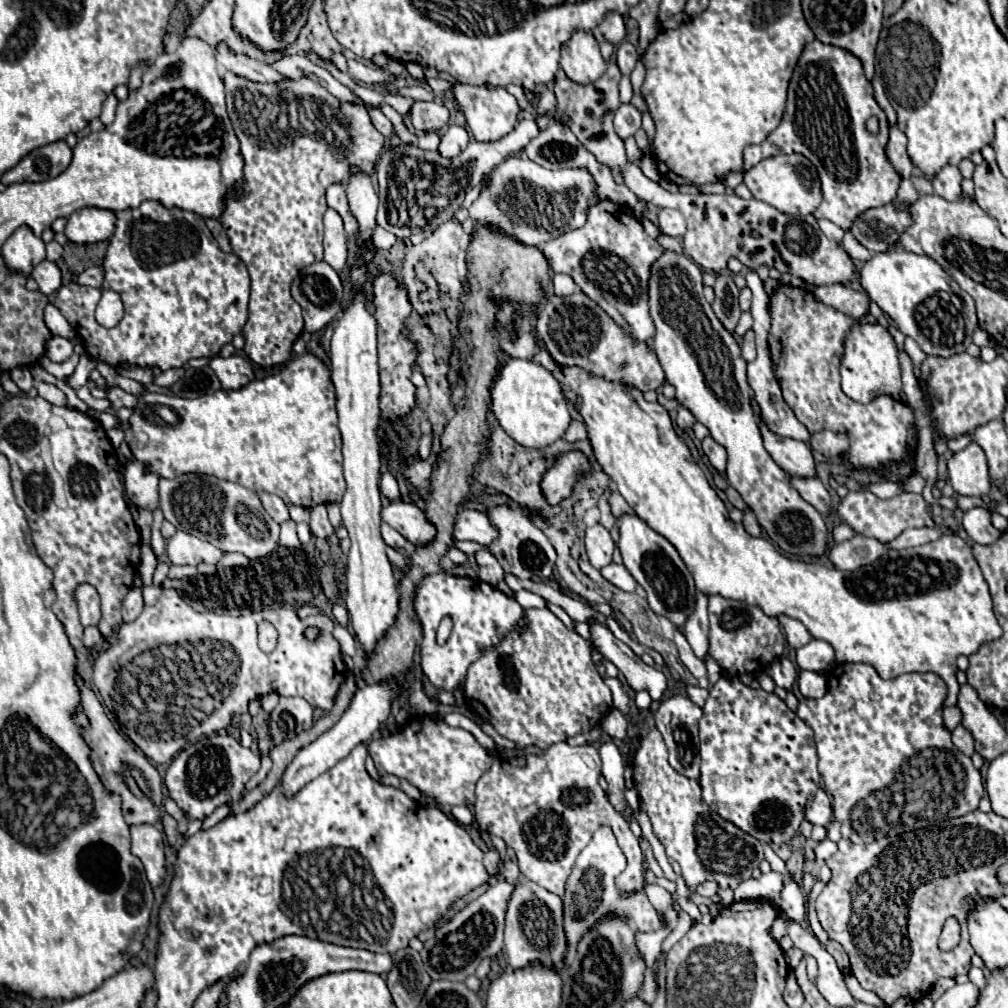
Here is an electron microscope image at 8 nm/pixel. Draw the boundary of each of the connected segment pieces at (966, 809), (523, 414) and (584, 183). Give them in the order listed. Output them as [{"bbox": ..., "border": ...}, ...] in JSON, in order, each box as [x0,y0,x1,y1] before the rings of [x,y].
[{"bbox":[796,663,984,843],"border":[[[842,663],[830,669],[828,693],[822,699],[798,703],[796,715],[814,731],[820,759],[818,771],[826,791],[832,795],[834,819],[842,825],[844,839],[872,843],[880,837],[926,829],[978,809],[978,801],[984,795],[982,775],[972,759],[952,743],[952,731],[942,719],[944,699],[946,683],[938,675],[908,673],[884,681],[868,663]]]},{"bbox":[490,359,570,447],"border":[[[506,359],[498,367],[498,373],[490,385],[490,397],[492,397],[490,409],[496,415],[500,427],[524,447],[552,445],[564,435],[570,423],[570,411],[562,395],[560,383],[554,379],[550,371],[546,371],[534,361]]]},{"bbox":[470,159,600,245],"border":[[[508,159],[492,171],[492,183],[470,205],[470,217],[476,223],[498,227],[522,243],[542,245],[566,231],[580,229],[586,223],[588,209],[600,201],[598,185],[584,167],[546,169],[530,159]]]}]

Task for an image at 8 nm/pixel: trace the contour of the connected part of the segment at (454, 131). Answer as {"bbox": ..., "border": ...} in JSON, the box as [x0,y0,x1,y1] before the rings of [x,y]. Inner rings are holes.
{"bbox":[438,125,468,157],"border":[[[452,125],[452,127],[448,127],[448,131],[444,131],[438,151],[440,151],[440,155],[452,157],[452,155],[458,155],[466,145],[468,145],[466,129],[460,125]]]}

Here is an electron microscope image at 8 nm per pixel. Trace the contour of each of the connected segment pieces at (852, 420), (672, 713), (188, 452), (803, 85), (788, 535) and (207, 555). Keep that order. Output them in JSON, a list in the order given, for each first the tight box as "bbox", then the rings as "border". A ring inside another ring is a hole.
[{"bbox":[770,285,918,471],"border":[[[780,285],[770,297],[770,315],[770,355],[784,399],[796,419],[810,433],[822,429],[846,433],[850,437],[848,461],[856,469],[874,471],[882,463],[904,459],[918,439],[912,409],[886,395],[864,405],[840,389],[838,367],[844,353],[842,337],[852,327],[852,319],[840,311],[832,311],[828,305],[816,303],[810,291],[790,285]]]},{"bbox":[654,695,702,779],"border":[[[672,695],[664,701],[660,701],[658,709],[654,711],[654,723],[656,723],[658,731],[662,733],[666,745],[668,745],[668,751],[670,751],[668,761],[672,763],[672,767],[676,767],[676,771],[680,771],[682,775],[694,777],[694,779],[700,777],[700,753],[698,753],[698,745],[700,745],[698,721],[700,721],[700,717],[702,717],[702,709],[698,705],[694,705],[688,697],[682,697],[682,695]]]},{"bbox":[126,353,346,507],"border":[[[306,353],[302,357],[294,357],[286,369],[282,369],[278,375],[270,375],[261,380],[250,381],[246,386],[236,389],[236,391],[216,391],[212,395],[202,395],[200,399],[180,399],[174,395],[160,395],[160,393],[146,393],[140,397],[138,405],[134,407],[134,415],[130,417],[130,431],[126,431],[126,441],[132,449],[134,459],[148,463],[148,469],[154,471],[160,477],[174,479],[174,475],[182,473],[204,473],[204,475],[214,475],[218,479],[228,479],[236,481],[252,491],[268,491],[278,495],[286,503],[302,505],[302,507],[316,507],[320,503],[340,503],[346,483],[342,475],[342,437],[338,431],[338,415],[336,415],[336,391],[334,383],[330,379],[330,367],[316,355]]]},{"bbox":[744,41,902,229],"border":[[[812,41],[802,51],[794,69],[782,123],[764,143],[744,149],[744,171],[772,155],[804,155],[818,169],[822,183],[822,203],[814,211],[814,217],[850,229],[864,211],[884,207],[896,199],[902,177],[886,157],[886,143],[888,121],[872,95],[870,81],[864,79],[860,61],[854,55],[848,55],[848,51],[840,51],[840,47]],[[870,115],[880,119],[878,135],[870,135],[864,127]]]},{"bbox":[648,251,828,557],"border":[[[664,251],[650,267],[648,281],[648,307],[652,321],[656,325],[656,335],[652,337],[652,347],[658,355],[658,361],[666,373],[666,381],[676,387],[676,399],[684,405],[692,415],[708,427],[710,435],[726,447],[728,451],[728,467],[726,477],[728,483],[742,495],[746,505],[754,511],[760,527],[768,533],[770,541],[780,547],[780,551],[794,557],[822,557],[828,551],[828,527],[824,517],[806,503],[798,491],[792,487],[790,477],[782,471],[774,459],[768,455],[762,443],[762,433],[758,419],[750,405],[750,387],[746,381],[746,361],[742,357],[740,345],[736,339],[722,327],[718,317],[714,315],[710,303],[704,299],[702,271],[692,259],[680,255],[676,251]]]},{"bbox":[166,531,222,567],"border":[[[176,531],[168,539],[166,553],[168,553],[172,565],[192,565],[192,567],[196,567],[200,561],[218,563],[220,555],[222,555],[208,541],[202,541],[186,531]]]}]

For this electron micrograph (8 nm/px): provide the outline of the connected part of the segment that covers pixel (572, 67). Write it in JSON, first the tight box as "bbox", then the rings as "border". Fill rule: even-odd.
{"bbox":[560,29,606,83],"border":[[[576,29],[572,37],[562,45],[560,67],[576,83],[596,81],[606,67],[596,37],[590,31]]]}

